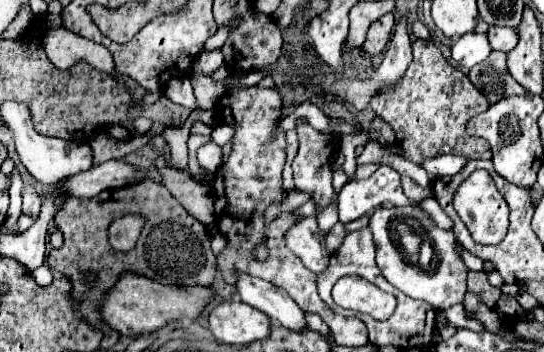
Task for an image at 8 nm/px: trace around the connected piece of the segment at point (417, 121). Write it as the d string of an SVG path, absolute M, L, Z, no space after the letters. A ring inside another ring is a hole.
M413 40L413 62L399 84L399 90L385 90L371 102L373 112L395 130L393 154L403 156L419 166L427 158L443 154L463 154L467 158L491 158L485 140L467 134L467 122L489 108L487 98L471 80L453 68L433 40ZM395 146L399 150L395 150Z

